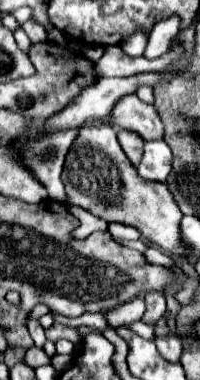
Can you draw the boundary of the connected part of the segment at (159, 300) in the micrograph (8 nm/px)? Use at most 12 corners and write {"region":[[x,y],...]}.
{"region":[[157,292],[145,296],[145,324],[155,324],[163,318],[165,296]]}

